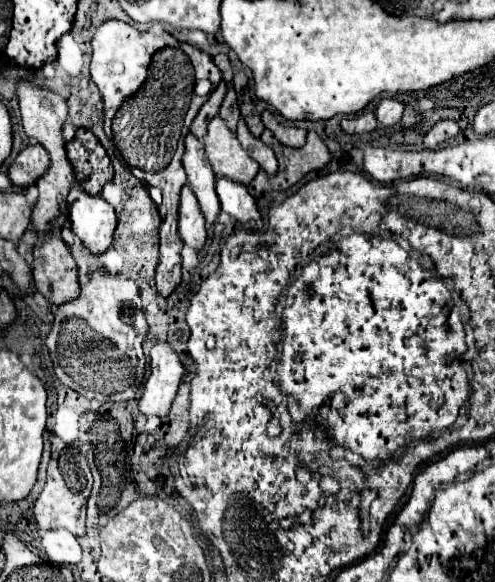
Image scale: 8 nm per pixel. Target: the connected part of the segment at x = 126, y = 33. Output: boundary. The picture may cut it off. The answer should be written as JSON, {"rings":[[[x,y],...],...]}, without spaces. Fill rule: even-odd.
{"rings":[[[108,20],[104,22],[92,40],[92,64],[90,64],[90,74],[94,82],[108,82],[108,72],[110,70],[120,70],[120,62],[148,62],[156,50],[162,50],[164,46],[172,46],[172,36],[164,32],[160,24],[154,24],[150,32],[140,32],[120,20]]]}

